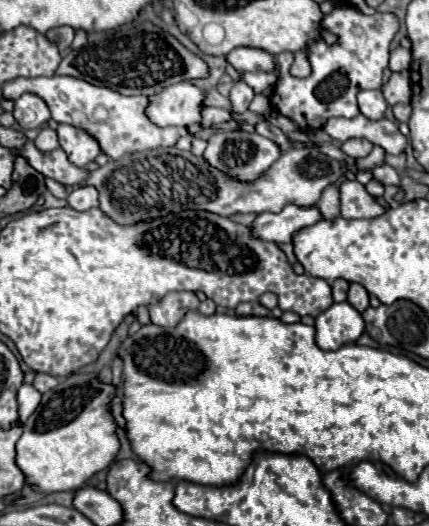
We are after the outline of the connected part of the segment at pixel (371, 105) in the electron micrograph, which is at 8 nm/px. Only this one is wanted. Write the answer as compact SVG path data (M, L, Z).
M362 90L358 94L358 106L368 120L380 120L388 108L388 102L384 100L382 90Z

